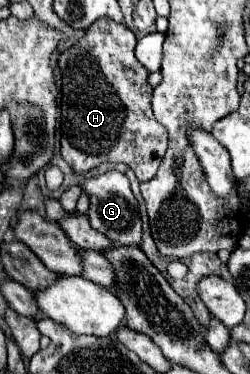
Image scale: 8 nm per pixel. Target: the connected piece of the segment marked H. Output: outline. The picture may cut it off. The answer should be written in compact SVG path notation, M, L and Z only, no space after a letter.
M102 17L70 51L62 51L58 57L64 81L60 155L78 173L90 171L104 161L120 161L136 173L140 183L146 183L156 175L164 159L168 137L150 111L152 87L146 81L148 71L138 63L134 47L136 35L126 25Z

